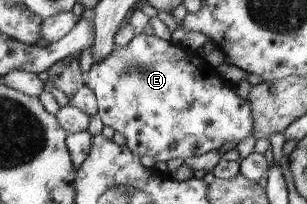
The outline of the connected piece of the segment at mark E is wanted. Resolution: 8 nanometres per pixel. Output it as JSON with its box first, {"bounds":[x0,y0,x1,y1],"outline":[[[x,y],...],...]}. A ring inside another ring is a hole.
{"bounds":[84,32,254,168],"outline":[[[142,32],[141,34],[136,34],[126,45],[117,48],[115,47],[114,51],[112,51],[107,58],[104,58],[99,62],[95,62],[91,69],[84,73],[86,79],[85,85],[88,86],[96,96],[99,107],[97,114],[100,116],[102,123],[104,125],[108,125],[108,127],[113,127],[114,131],[122,133],[122,135],[124,135],[124,139],[126,139],[125,144],[133,154],[140,157],[143,155],[150,155],[150,157],[156,161],[158,167],[163,168],[167,161],[170,161],[170,159],[176,159],[177,157],[187,161],[188,158],[198,157],[212,150],[222,151],[225,144],[229,142],[237,144],[252,133],[254,120],[252,119],[249,101],[247,99],[241,99],[236,93],[234,85],[226,83],[215,72],[212,72],[208,77],[202,77],[202,75],[194,77],[194,73],[192,73],[192,65],[201,65],[201,63],[203,63],[200,61],[202,59],[199,59],[197,54],[197,52],[181,47],[180,45],[176,46],[171,42],[171,40],[166,41],[162,38],[156,37],[154,34],[148,35]]]}

